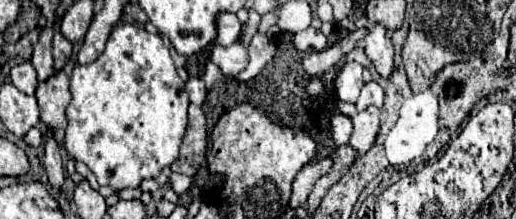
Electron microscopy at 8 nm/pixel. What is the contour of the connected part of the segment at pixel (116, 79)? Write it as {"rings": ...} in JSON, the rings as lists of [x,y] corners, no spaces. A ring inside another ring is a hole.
{"rings":[[[116,24],[108,36],[108,42],[106,42],[106,48],[104,52],[90,64],[86,66],[80,66],[76,64],[74,66],[74,72],[70,76],[70,92],[72,92],[72,100],[66,108],[66,120],[68,120],[68,126],[66,126],[66,136],[64,136],[64,146],[68,150],[68,154],[74,158],[74,160],[80,160],[84,162],[98,178],[100,186],[112,186],[114,190],[124,190],[124,188],[138,188],[142,180],[146,178],[158,178],[160,176],[160,170],[164,166],[170,166],[172,162],[176,162],[178,158],[178,148],[182,144],[182,138],[184,138],[184,132],[186,132],[186,124],[188,124],[188,92],[184,88],[184,82],[180,80],[178,72],[176,72],[176,66],[170,58],[170,52],[168,48],[164,46],[162,38],[158,34],[150,34],[146,32],[144,28],[136,26],[136,24]]]}

